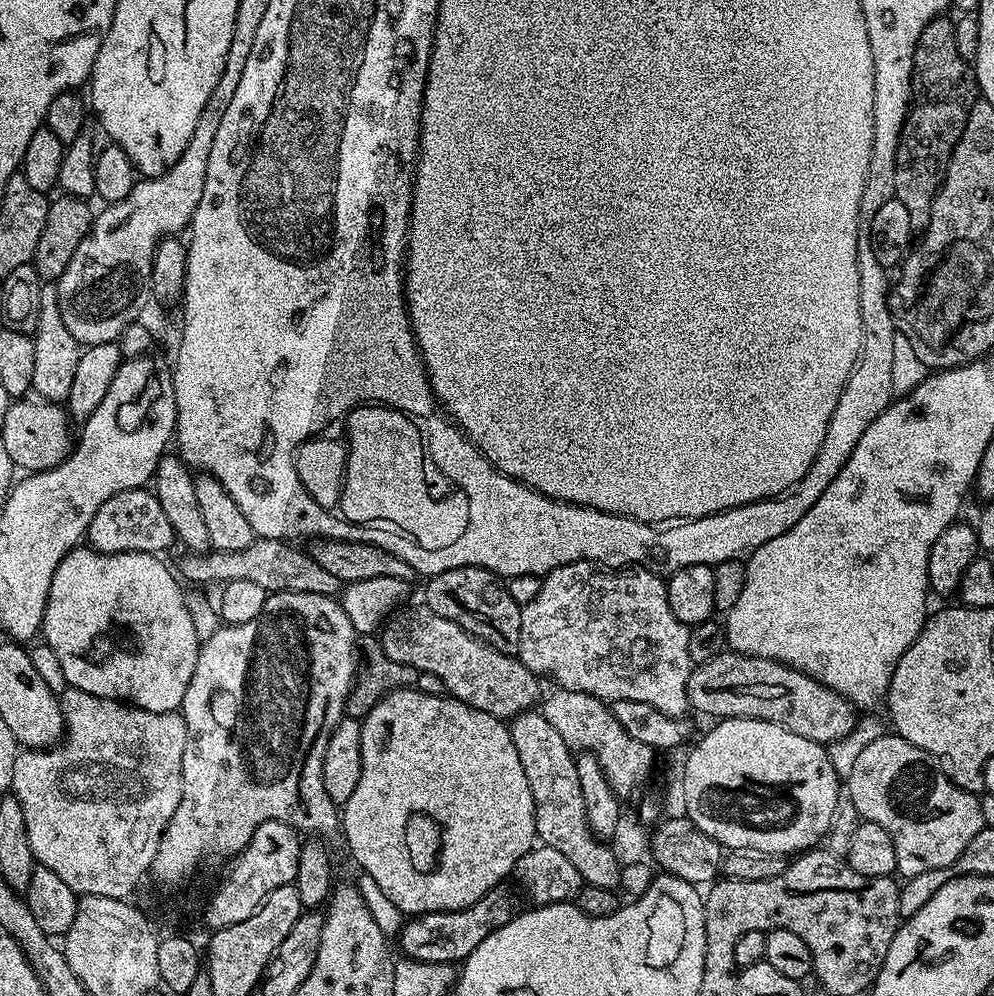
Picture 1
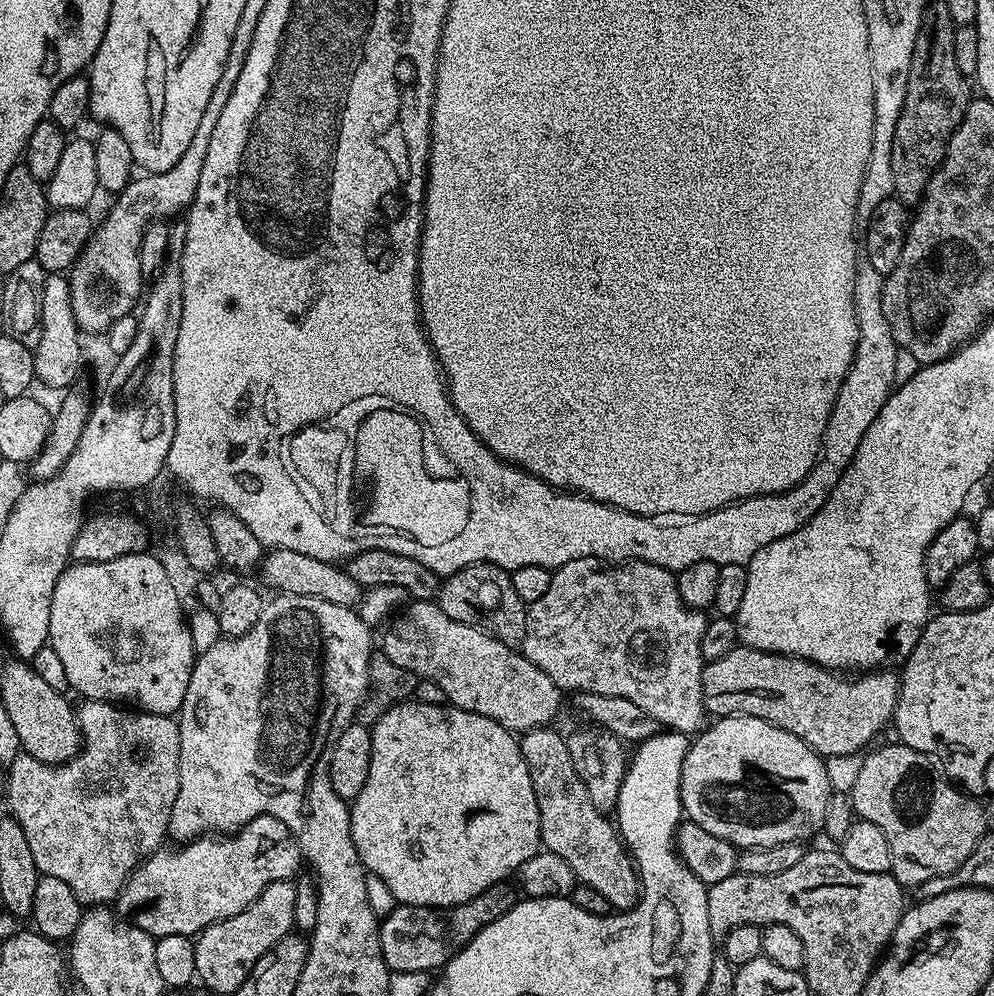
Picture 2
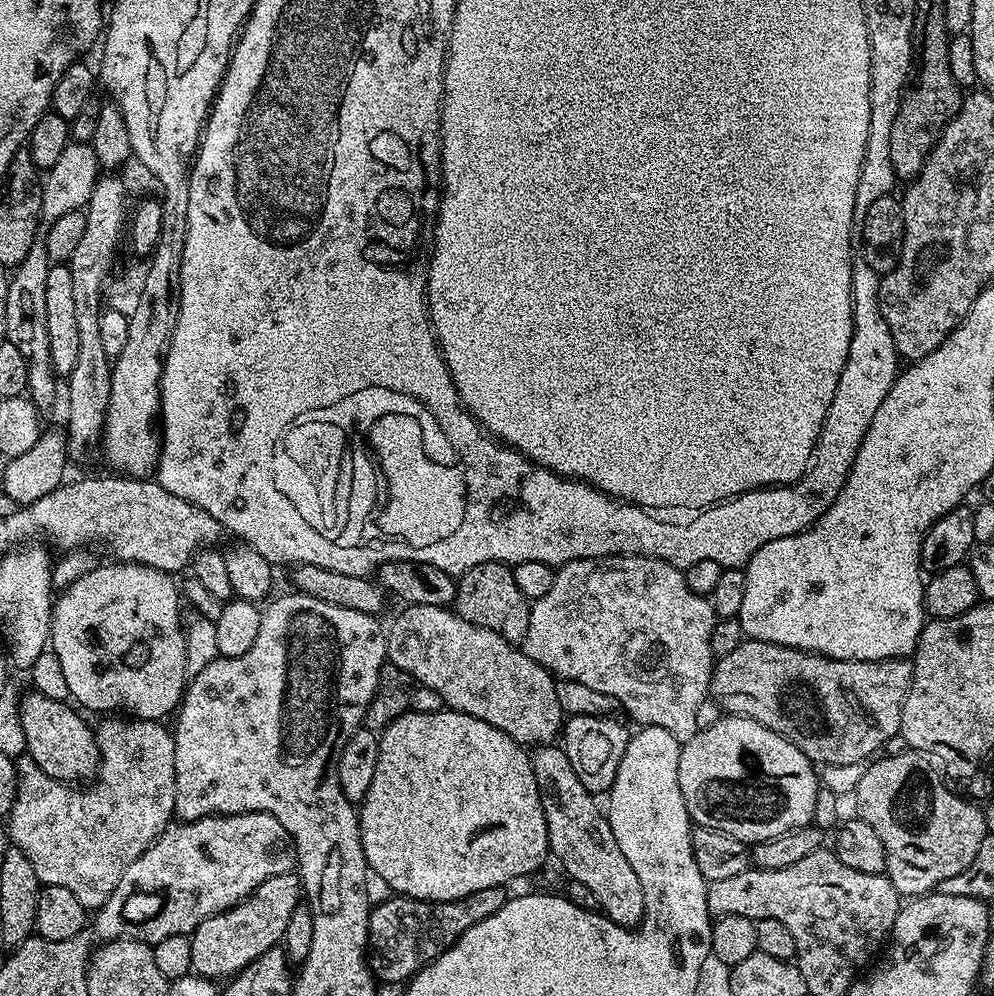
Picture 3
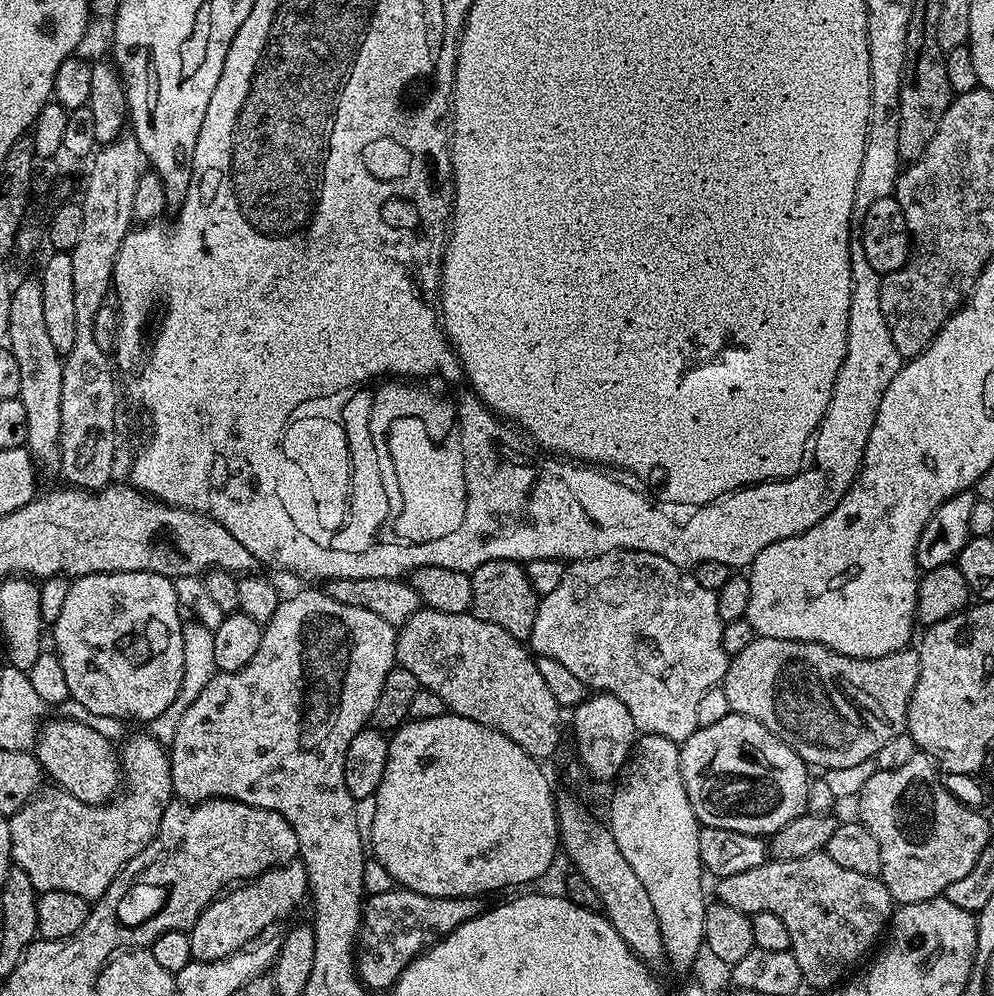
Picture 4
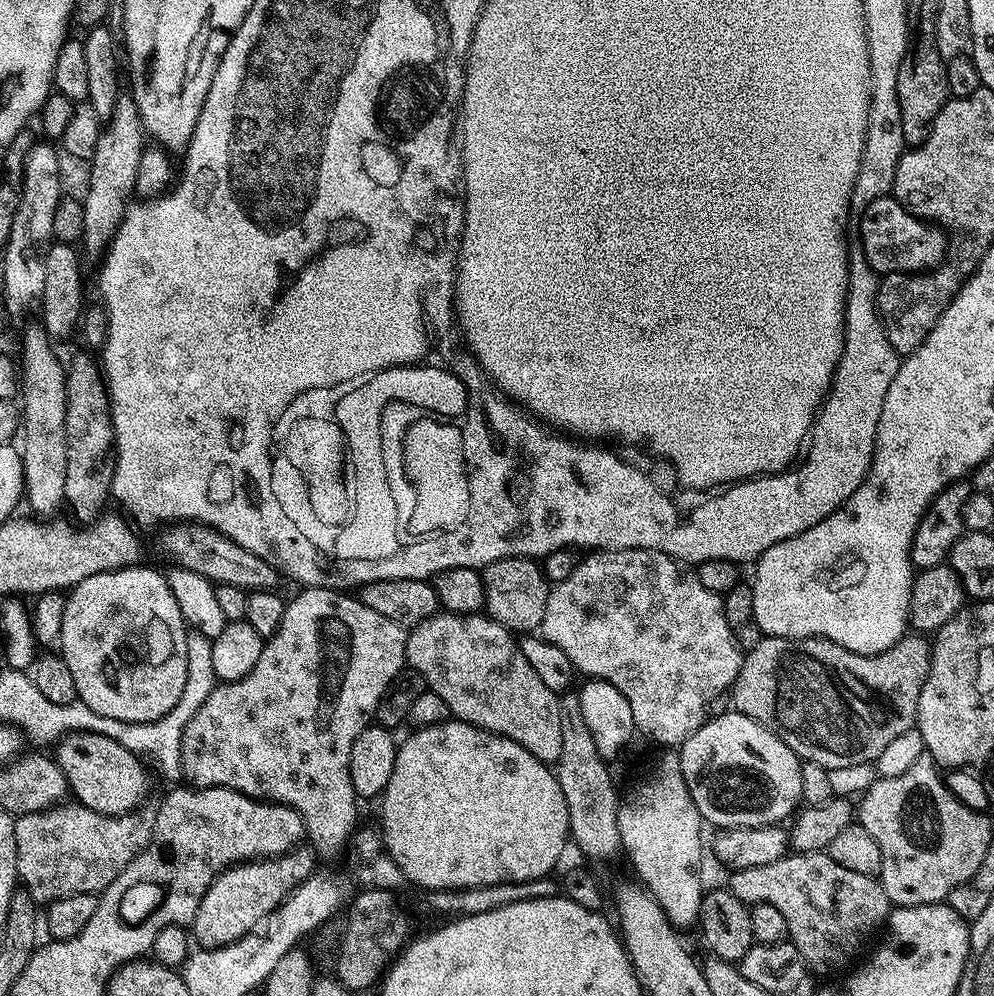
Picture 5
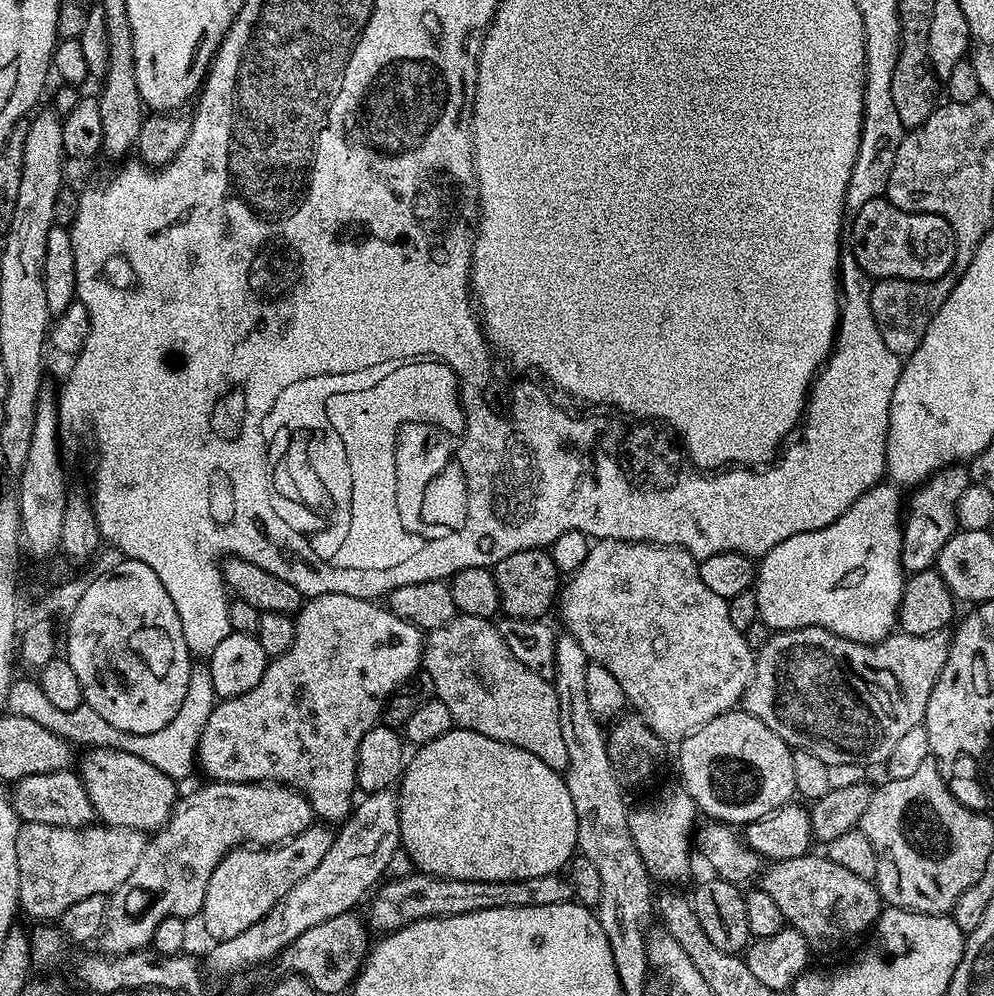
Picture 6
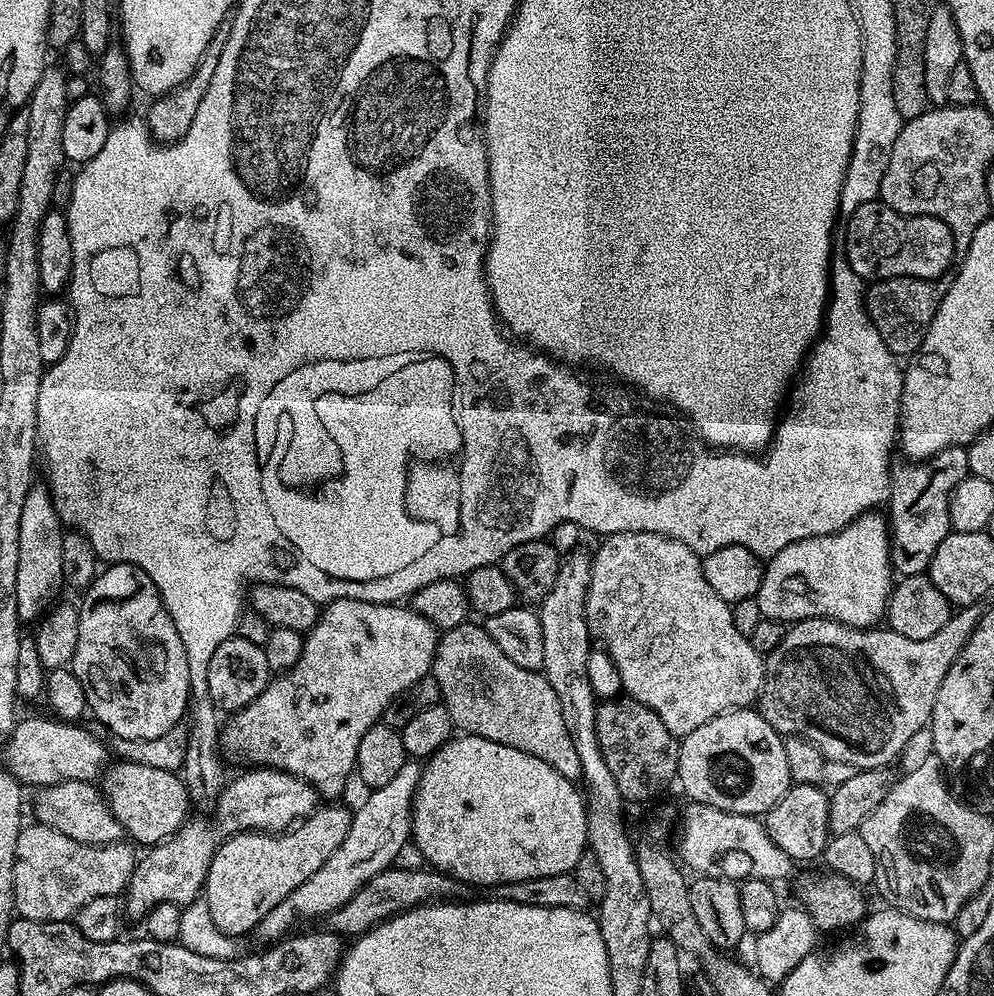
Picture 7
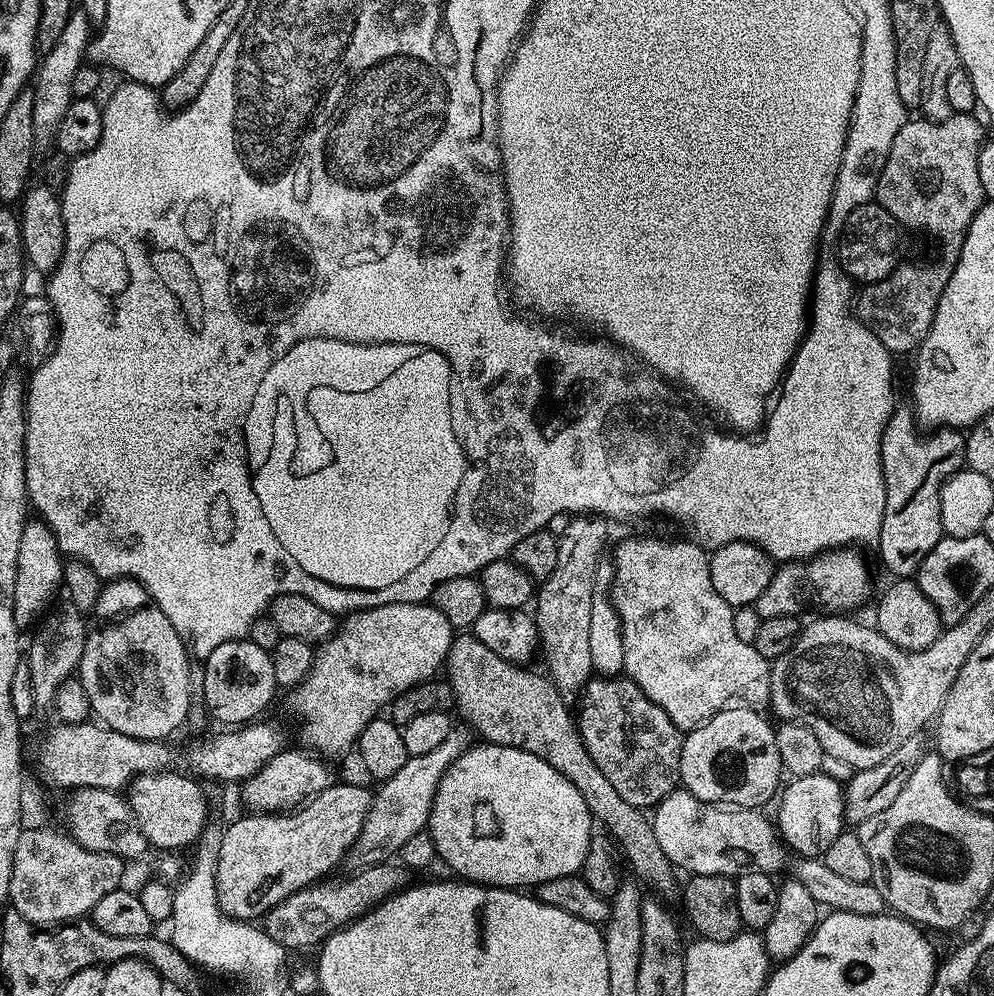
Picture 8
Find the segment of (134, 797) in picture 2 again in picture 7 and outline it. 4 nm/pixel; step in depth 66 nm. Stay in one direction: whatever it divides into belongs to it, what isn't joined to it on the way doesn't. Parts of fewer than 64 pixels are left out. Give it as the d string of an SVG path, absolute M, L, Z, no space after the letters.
M35 822L29 824L29 828L28 825L21 827L16 843L12 902L17 917L41 922L68 922L75 917L78 909L86 906L86 902L103 896L119 897L127 889L132 880L132 871L138 863L138 852L137 856L135 852L137 849L131 843L83 844L74 842L74 838L66 838L66 834L58 834L58 830L50 830L50 826Z

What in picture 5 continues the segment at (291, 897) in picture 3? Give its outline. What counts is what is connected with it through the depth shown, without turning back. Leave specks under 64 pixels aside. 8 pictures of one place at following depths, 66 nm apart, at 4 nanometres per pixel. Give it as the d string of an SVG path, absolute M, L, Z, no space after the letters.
M297 846L280 856L233 864L224 869L206 890L196 917L192 919L190 932L195 943L197 940L200 948L221 948L263 925L266 914L276 909L306 877L317 871L316 860L317 853L311 847Z

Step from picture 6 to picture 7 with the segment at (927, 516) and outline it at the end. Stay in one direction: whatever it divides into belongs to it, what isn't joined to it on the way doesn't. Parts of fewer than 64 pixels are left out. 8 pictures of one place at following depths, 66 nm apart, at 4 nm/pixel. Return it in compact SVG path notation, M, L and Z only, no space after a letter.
M967 447L947 448L928 460L900 462L892 465L890 505L890 539L892 566L900 576L919 576L927 573L934 558L934 550L942 546L942 538L952 531L950 498L958 486L970 475Z

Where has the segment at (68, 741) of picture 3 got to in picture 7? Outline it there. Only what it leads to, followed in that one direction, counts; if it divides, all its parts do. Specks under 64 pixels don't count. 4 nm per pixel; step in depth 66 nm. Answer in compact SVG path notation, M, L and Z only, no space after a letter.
M127 758L119 762L121 764L105 771L102 776L104 800L112 813L118 818L125 833L129 837L133 836L131 839L137 845L151 846L169 840L190 816L188 788L184 785L183 779L170 770L135 764Z

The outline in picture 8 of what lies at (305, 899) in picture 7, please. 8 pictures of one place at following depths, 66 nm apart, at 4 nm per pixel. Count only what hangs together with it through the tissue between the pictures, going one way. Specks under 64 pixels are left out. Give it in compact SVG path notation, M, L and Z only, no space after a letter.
M454 726L446 737L446 742L442 742L438 750L430 750L430 754L409 756L406 766L402 766L402 770L398 770L394 778L383 781L377 787L380 789L375 789L372 805L366 814L366 822L354 842L352 851L346 857L347 863L352 863L351 867L356 870L367 864L383 864L399 853L402 845L406 843L406 838L414 838L414 834L425 831L442 774L466 749L473 747L473 744L473 733L467 727Z

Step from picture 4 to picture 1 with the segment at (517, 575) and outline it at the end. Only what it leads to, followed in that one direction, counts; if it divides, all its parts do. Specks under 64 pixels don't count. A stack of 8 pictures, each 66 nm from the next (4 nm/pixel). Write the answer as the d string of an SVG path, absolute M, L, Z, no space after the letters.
M458 566L454 570L446 570L442 574L431 577L425 590L426 607L442 614L442 618L450 618L462 630L466 630L474 638L494 646L507 656L516 656L522 642L521 606L511 597L509 585L495 572L478 566Z

